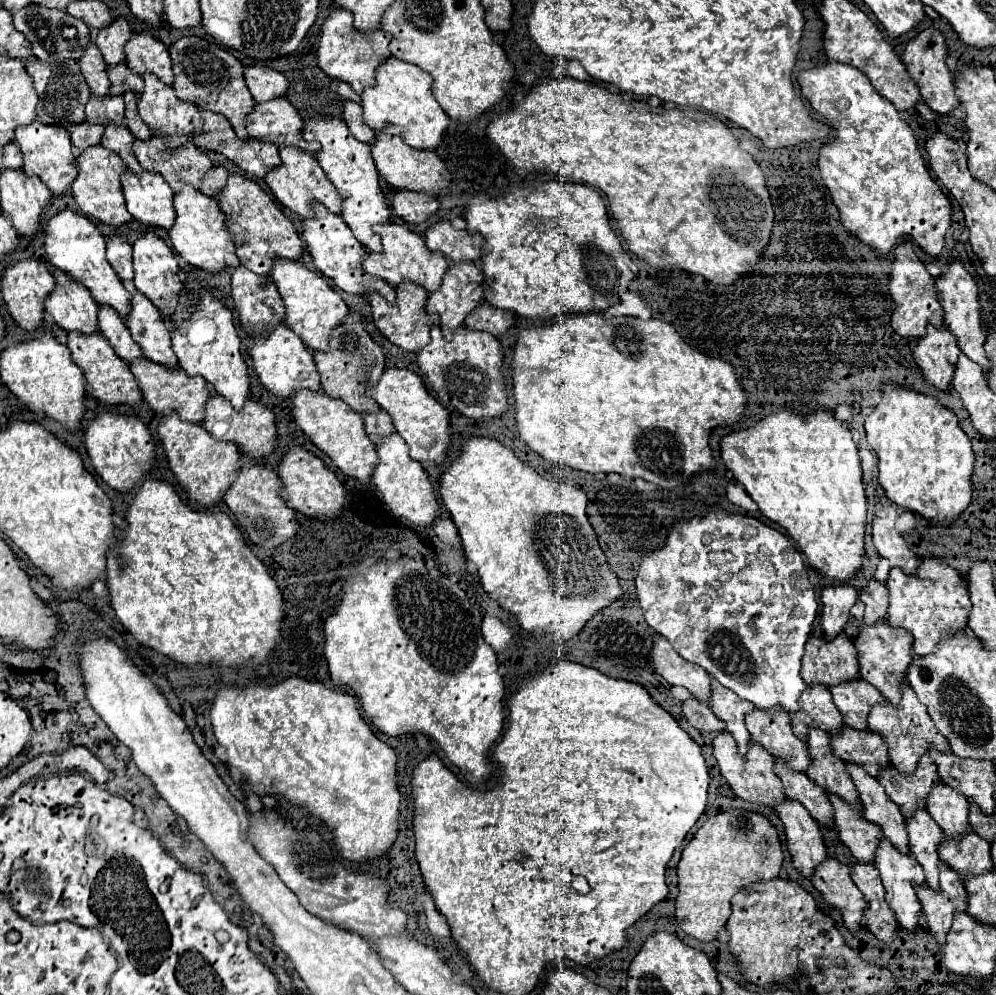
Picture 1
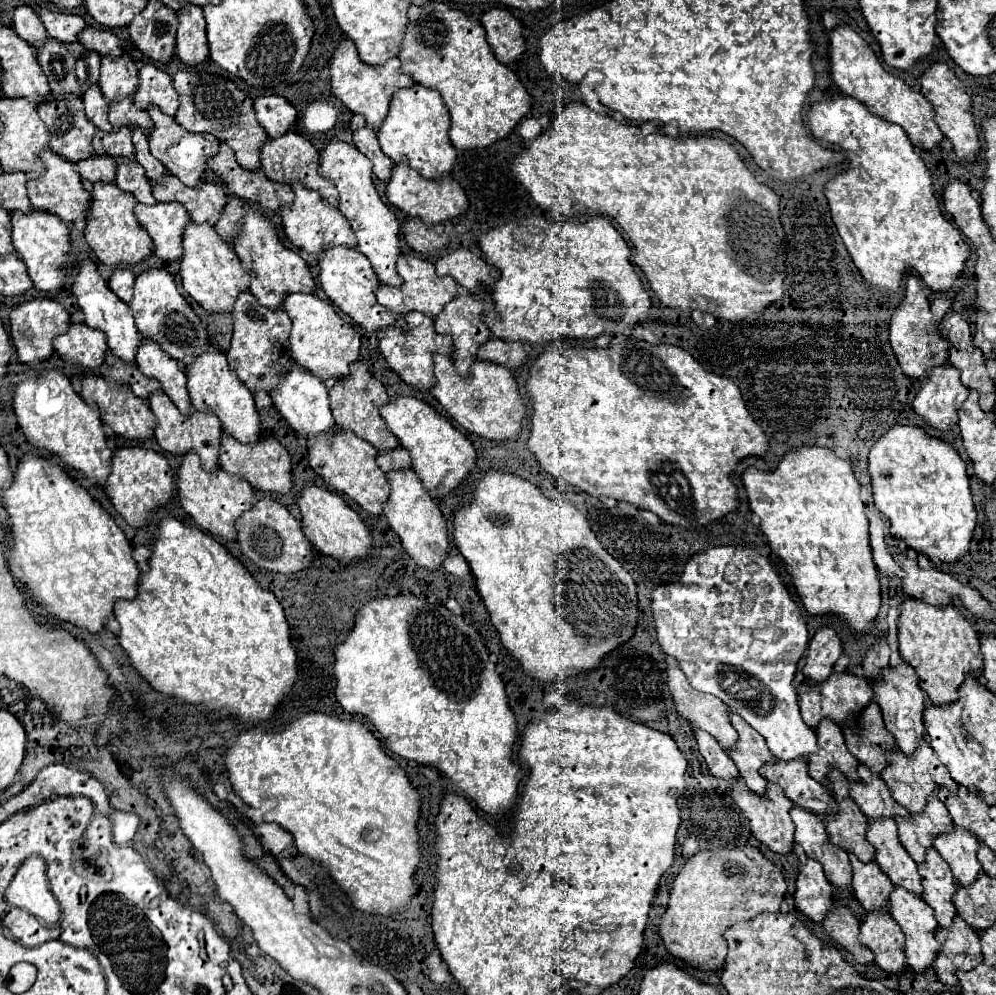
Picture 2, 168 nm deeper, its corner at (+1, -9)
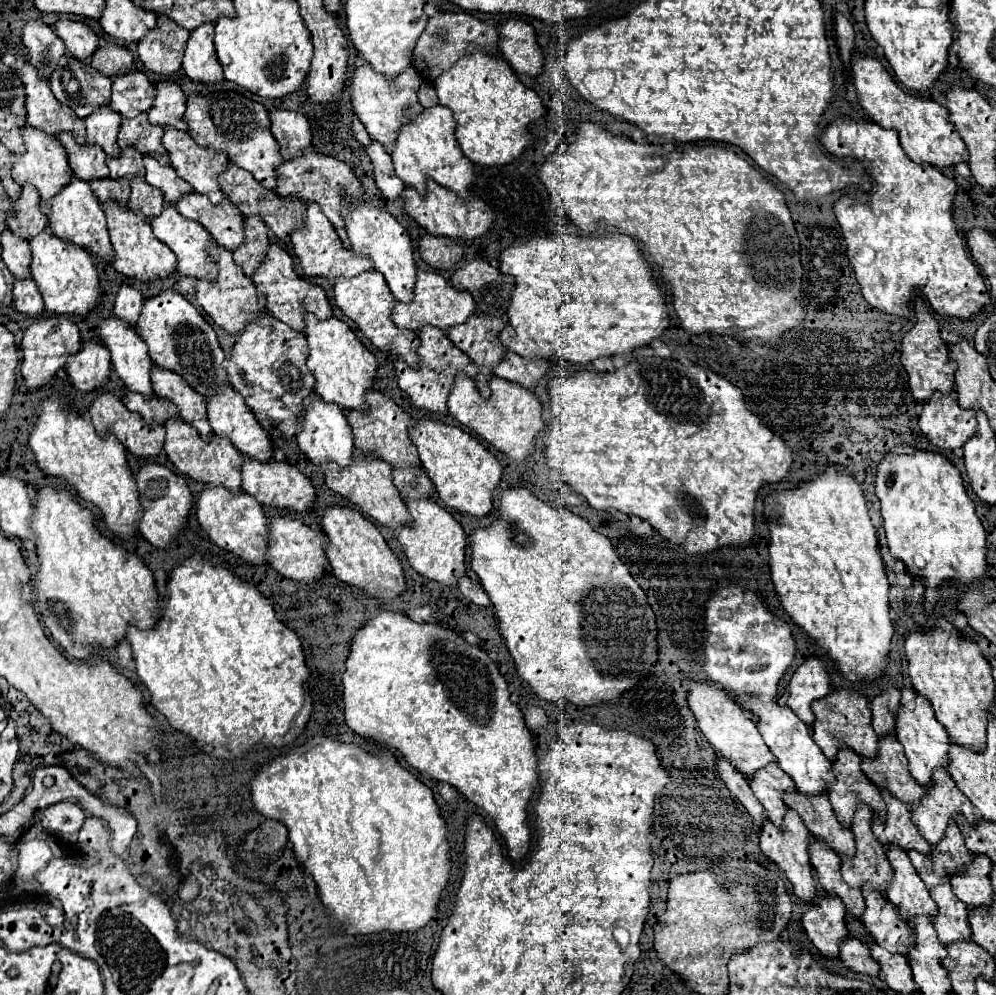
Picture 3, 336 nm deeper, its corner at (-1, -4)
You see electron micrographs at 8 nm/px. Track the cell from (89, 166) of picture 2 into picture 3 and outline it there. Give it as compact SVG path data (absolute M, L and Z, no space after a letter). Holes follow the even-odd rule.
M110 176L94 178L94 180L90 180L90 188L94 190L94 194L98 196L100 202L116 200L126 206L128 196L130 196L130 182L126 178L110 178Z

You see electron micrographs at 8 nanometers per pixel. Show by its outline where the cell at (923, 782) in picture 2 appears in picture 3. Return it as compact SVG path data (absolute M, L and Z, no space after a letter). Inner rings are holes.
M936 768L930 788L924 790L920 804L910 806L910 814L920 834L932 846L942 838L942 830L946 830L946 822L950 822L950 818L962 814L968 824L974 824L974 820L978 822L976 806L958 790L946 768Z

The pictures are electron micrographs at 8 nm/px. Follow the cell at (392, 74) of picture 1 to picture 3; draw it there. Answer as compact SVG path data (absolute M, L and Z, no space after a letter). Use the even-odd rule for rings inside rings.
M442 104L426 108L412 122L404 124L402 130L398 130L398 138L390 156L394 162L396 174L404 180L404 184L414 186L416 190L424 190L424 176L430 176L440 186L446 186L458 192L460 196L470 192L470 186L474 180L472 162L462 154L454 138L454 130L456 130L456 122L454 122L452 110Z

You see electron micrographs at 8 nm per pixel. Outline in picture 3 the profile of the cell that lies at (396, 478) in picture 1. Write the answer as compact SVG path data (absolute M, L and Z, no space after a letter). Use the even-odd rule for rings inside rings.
M414 498L414 500L406 500L406 504L414 520L410 526L400 528L398 540L404 548L408 562L416 572L424 574L430 580L442 582L446 586L456 586L458 578L466 574L466 564L464 564L466 534L462 526L454 520L450 512L438 506L432 498L418 498L418 500Z

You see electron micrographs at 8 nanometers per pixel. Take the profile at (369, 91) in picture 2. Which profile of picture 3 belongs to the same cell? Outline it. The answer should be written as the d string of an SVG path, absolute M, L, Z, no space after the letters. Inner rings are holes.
M358 64L348 80L352 88L352 106L356 116L364 122L366 132L374 140L378 140L386 152L390 152L400 126L404 126L408 120L412 120L424 110L416 98L416 90L420 86L420 74L410 66L404 72L400 72L394 80L388 80L384 74L374 72L368 64ZM398 112L400 112L400 120L398 120Z

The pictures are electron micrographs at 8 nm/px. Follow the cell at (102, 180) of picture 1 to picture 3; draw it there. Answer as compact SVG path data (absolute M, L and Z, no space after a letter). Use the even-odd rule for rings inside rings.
M104 202L102 204L106 220L108 220L108 230L110 230L110 240L114 248L114 260L110 262L112 268L120 274L126 276L136 276L138 280L156 280L156 278L166 278L176 272L174 266L174 254L170 248L160 242L152 230L148 220L142 216L138 210L130 210L128 206L120 206L118 202Z

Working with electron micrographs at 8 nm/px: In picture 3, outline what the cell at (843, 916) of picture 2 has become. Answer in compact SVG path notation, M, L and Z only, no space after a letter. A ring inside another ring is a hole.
M844 938L840 942L840 958L844 960L844 964L856 972L862 974L878 974L880 966L878 962L874 962L874 958L870 956L868 946L864 946L864 942L860 942L858 938Z

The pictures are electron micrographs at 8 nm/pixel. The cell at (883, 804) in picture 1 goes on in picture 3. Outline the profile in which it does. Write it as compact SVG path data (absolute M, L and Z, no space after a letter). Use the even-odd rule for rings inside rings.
M886 846L886 856L894 868L894 876L886 888L886 898L890 898L890 902L902 910L902 916L906 920L914 914L934 916L936 904L930 898L922 878L914 870L908 854L902 852L900 846Z

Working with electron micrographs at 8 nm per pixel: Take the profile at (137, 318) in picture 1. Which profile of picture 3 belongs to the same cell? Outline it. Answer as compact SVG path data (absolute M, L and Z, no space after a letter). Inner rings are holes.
M152 366L150 378L152 378L154 392L158 396L170 398L178 406L178 414L196 430L200 430L202 438L208 438L212 434L212 428L206 418L206 410L204 410L206 408L204 398L198 392L194 392L194 388L186 384L186 380L180 374L166 370L162 366Z

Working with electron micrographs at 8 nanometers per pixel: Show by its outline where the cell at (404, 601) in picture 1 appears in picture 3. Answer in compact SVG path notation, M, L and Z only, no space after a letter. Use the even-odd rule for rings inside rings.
M382 610L374 618L370 618L364 628L360 628L356 632L354 642L350 646L348 660L346 660L346 670L344 670L344 676L342 676L342 684L344 684L344 706L346 706L344 718L346 718L346 724L356 734L366 736L366 738L372 738L372 740L378 740L384 748L402 754L404 760L412 768L416 768L420 772L426 772L430 778L442 780L442 782L448 782L448 784L456 786L460 790L460 794L464 794L470 802L474 802L476 806L480 806L482 810L486 810L486 814L496 822L496 828L504 836L506 846L508 846L508 854L512 856L512 860L522 860L524 858L524 854L530 848L530 828L528 828L528 812L526 812L526 808L528 808L530 796L534 792L534 786L538 784L536 754L534 754L530 730L524 724L524 716L522 716L520 708L510 702L506 680L500 676L498 666L488 658L488 654L480 646L468 644L458 632L454 632L450 628L444 628L442 624L414 622L412 618L408 618L402 612Z

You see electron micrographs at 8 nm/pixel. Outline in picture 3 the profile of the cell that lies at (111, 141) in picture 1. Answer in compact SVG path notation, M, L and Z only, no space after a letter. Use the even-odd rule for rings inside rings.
M132 178L130 188L132 188L132 194L130 194L128 206L132 210L142 210L142 214L146 218L158 216L162 212L164 196L158 188L146 184L146 180L142 180L142 178Z

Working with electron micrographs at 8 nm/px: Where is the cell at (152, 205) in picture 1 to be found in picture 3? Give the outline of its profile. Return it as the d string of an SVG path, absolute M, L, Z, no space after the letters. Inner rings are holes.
M164 204L164 210L160 216L150 218L150 226L154 230L154 236L160 238L178 258L178 272L186 274L186 276L194 276L194 278L214 278L216 274L216 266L214 260L206 254L206 246L210 242L210 234L208 230L204 230L198 222L184 218L182 214L178 214L178 210L170 204Z

